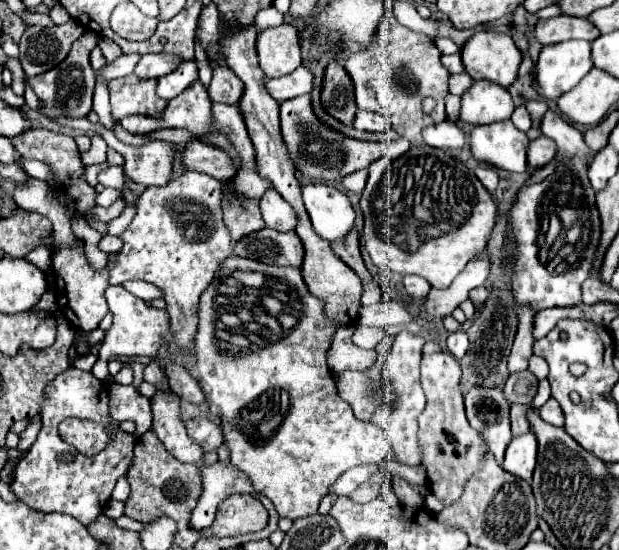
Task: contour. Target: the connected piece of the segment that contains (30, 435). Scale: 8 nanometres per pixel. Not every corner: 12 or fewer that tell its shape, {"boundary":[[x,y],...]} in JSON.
{"boundary":[[32,422],[19,435],[19,450],[36,442],[42,422]]}

